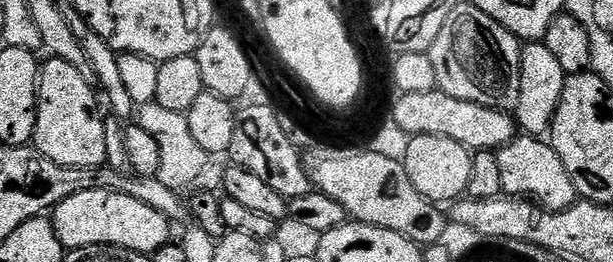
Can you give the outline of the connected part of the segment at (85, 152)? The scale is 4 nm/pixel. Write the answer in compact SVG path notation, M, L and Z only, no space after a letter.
M49 57L41 66L41 78L37 88L37 118L32 144L41 156L67 167L96 169L105 165L107 139L106 118L97 110L94 86L71 63Z

